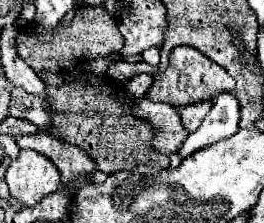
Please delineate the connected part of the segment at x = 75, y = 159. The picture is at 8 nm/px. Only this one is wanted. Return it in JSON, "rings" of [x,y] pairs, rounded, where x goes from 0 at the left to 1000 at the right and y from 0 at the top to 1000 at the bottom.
{"rings":[[[129,596],[129,605],[68,605],[61,641],[76,668],[121,668],[182,713],[220,749],[235,776],[235,830],[250,839],[258,812],[273,812],[288,785],[348,776],[364,758],[364,731],[318,686],[303,659],[265,650],[250,632],[227,632],[182,596]]]}

